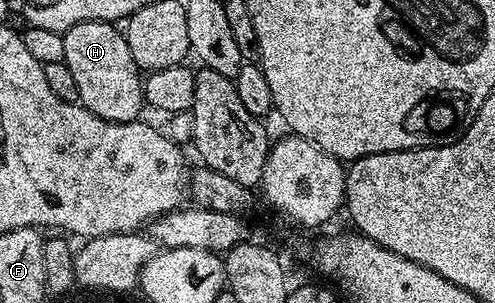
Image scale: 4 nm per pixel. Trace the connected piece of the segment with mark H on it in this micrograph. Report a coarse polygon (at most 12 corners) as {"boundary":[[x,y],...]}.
{"boundary":[[90,21],[64,34],[78,102],[115,123],[145,110],[123,30]]}

